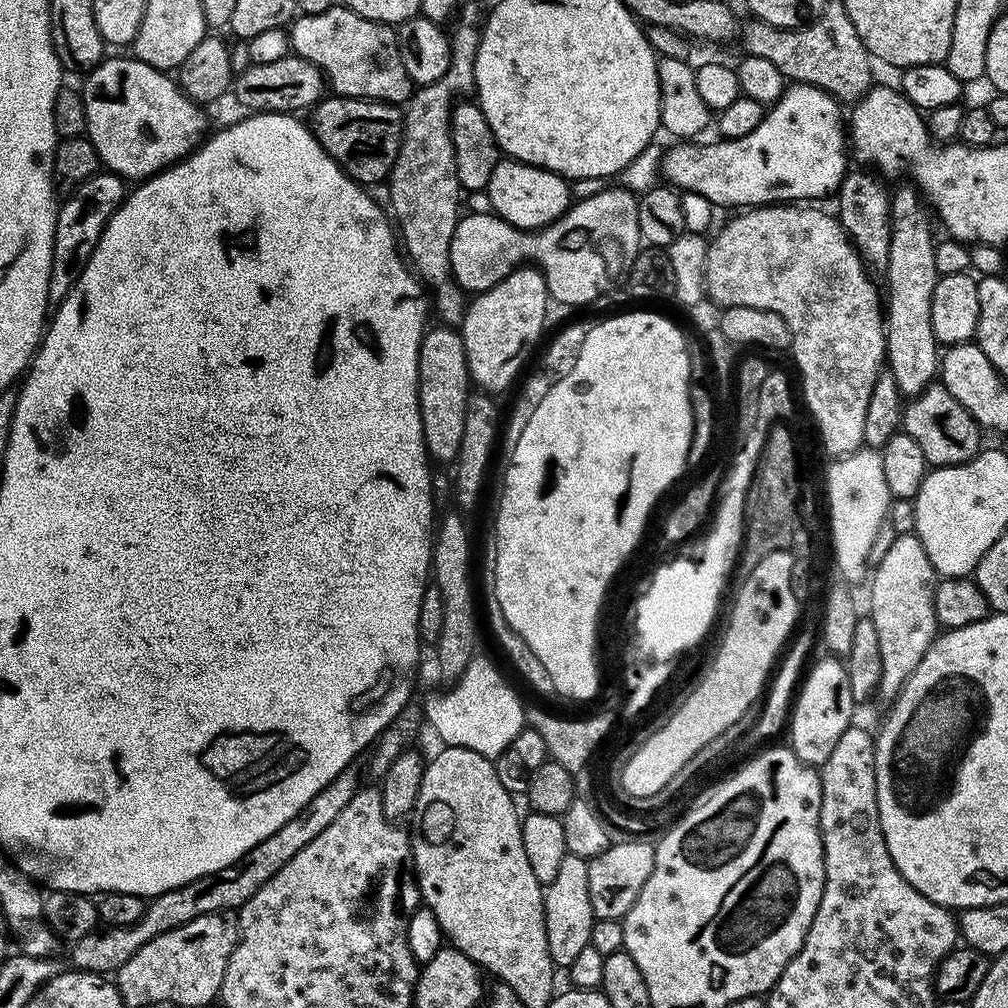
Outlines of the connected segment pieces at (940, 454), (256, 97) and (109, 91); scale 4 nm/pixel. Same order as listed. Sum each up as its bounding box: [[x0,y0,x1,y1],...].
[[902,382,982,468],[230,54,326,114],[82,54,200,182]]

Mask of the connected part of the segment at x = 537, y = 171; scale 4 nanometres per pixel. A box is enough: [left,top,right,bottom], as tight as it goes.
[486,158,570,230]

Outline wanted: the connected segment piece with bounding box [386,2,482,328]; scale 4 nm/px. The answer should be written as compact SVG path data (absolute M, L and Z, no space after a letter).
M472 2L466 3L464 6L463 4L459 7L457 16L456 16L456 23L458 22L454 32L449 35L449 44L451 46L450 50L450 66L447 67L446 74L442 76L438 80L438 82L430 83L421 85L417 87L412 95L408 98L407 102L405 103L402 115L404 118L403 122L403 134L400 137L400 146L399 152L396 155L394 166L391 168L391 174L386 181L386 187L388 187L388 196L390 198L390 206L398 220L396 221L398 232L404 247L406 246L406 250L409 256L412 258L411 263L417 272L417 275L429 286L436 287L436 300L434 296L434 310L438 312L441 320L439 320L445 327L455 327L458 328L461 324L464 323L464 315L467 312L467 299L466 294L463 288L451 281L451 264L449 262L449 248L450 242L452 241L454 230L456 229L456 224L460 217L460 210L458 210L458 200L460 196L462 197L462 189L460 187L460 183L457 181L457 174L456 174L456 159L454 158L454 150L453 150L453 140L452 140L452 132L451 132L451 106L454 102L454 95L460 94L462 92L471 93L475 89L476 79L474 78L474 62L477 58L477 46L480 45L480 23L482 20L482 12L480 16L479 8Z

